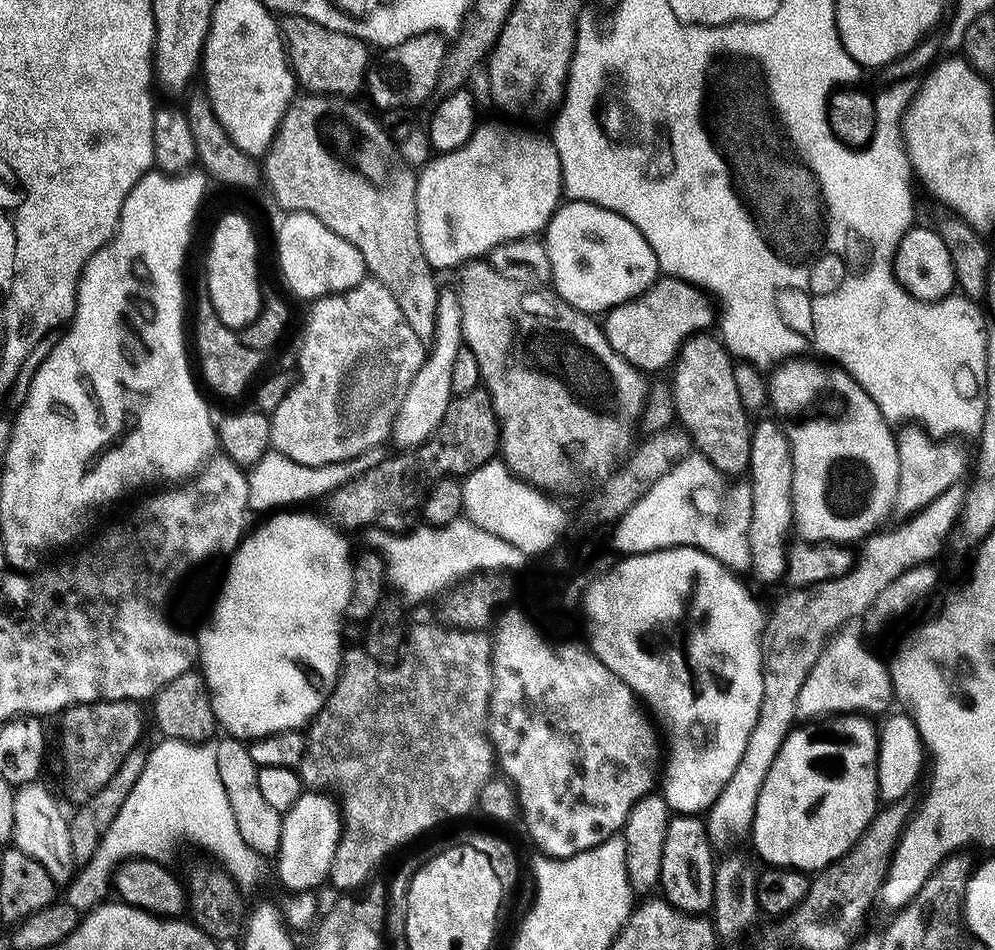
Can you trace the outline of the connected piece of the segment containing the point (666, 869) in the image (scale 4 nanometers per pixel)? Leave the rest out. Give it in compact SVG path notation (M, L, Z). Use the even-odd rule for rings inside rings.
M676 814L666 826L666 843L662 845L662 870L658 885L663 899L679 912L704 914L711 909L717 861L712 860L714 846L708 839L706 824L696 814Z

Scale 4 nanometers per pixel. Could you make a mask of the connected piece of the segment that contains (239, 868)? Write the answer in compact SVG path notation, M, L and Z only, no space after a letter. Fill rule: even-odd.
M167 738L159 742L161 744L156 749L153 747L149 751L142 776L138 778L138 782L134 782L134 790L130 790L130 798L122 802L122 810L118 810L114 822L110 822L110 830L106 830L100 848L94 850L92 857L73 875L67 885L66 902L80 914L91 912L109 899L112 874L119 864L125 860L138 859L163 861L164 855L183 840L188 844L197 844L198 847L205 848L210 855L217 856L220 859L217 860L219 867L228 873L228 877L234 881L237 888L247 890L260 880L262 857L253 848L248 848L246 842L242 842L242 836L238 834L234 814L230 814L230 802L226 798L226 790L222 790L222 781L218 778L218 761L214 759L215 743L188 744L185 740Z

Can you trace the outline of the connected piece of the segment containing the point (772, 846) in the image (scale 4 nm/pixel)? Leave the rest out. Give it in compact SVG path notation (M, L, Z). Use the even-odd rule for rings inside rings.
M837 714L827 721L828 732L815 732L812 726L796 726L788 733L782 742L770 770L766 774L766 782L762 782L762 790L758 794L758 802L754 810L754 822L750 833L750 841L756 847L756 852L768 866L777 868L798 868L805 874L815 874L834 864L856 845L856 839L863 834L866 826L876 816L878 811L878 793L876 791L876 751L880 748L878 728L871 724L869 717L864 714Z

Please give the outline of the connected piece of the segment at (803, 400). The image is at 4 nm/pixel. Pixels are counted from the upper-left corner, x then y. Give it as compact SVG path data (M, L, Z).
M791 358L777 363L766 380L769 401L792 404L796 412L808 412L811 408L824 411L800 416L786 428L793 460L794 528L797 533L800 531L804 535L801 537L805 541L848 546L853 543L851 540L863 541L871 537L887 518L888 511L893 511L900 477L896 432L882 410L878 410L874 398L862 390L849 372L820 358L804 359Z

